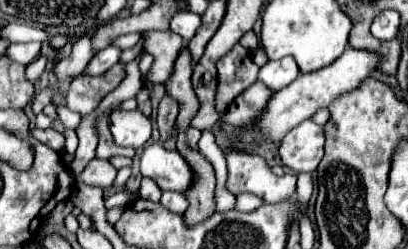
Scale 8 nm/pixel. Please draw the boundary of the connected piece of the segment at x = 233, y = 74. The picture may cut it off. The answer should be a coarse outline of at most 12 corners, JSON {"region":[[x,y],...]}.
{"region":[[239,43],[217,61],[215,105],[231,101],[257,81],[253,53]]}

